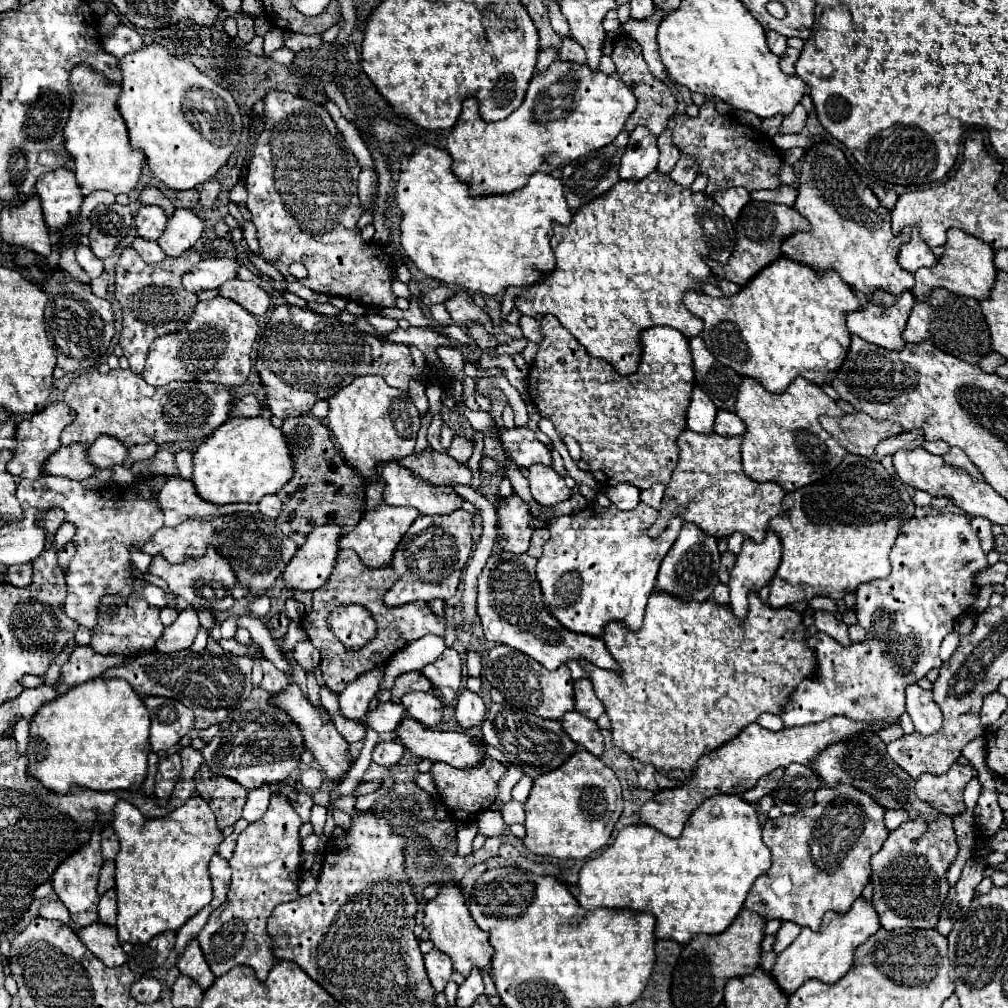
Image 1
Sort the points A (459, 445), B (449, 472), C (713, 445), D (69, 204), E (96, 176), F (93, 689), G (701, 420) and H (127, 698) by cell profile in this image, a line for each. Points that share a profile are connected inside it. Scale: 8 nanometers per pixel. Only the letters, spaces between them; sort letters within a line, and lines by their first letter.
A
B
C
D
E
F H
G

